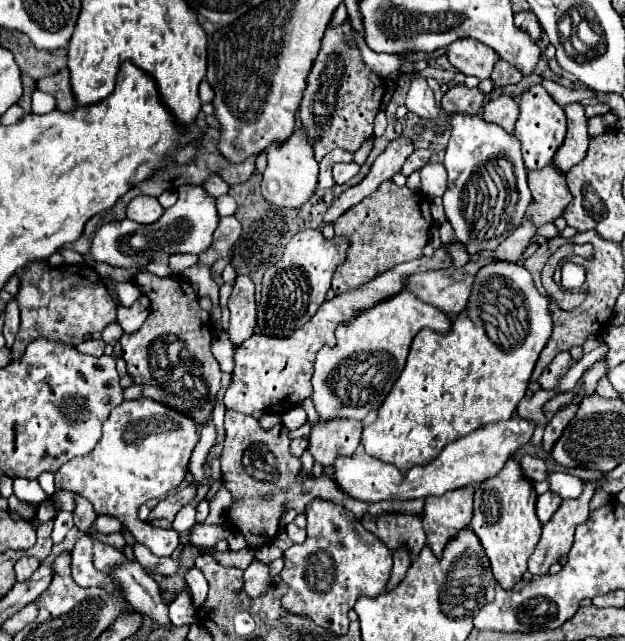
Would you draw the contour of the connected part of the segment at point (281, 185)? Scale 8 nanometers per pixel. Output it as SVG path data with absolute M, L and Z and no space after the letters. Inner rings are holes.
M299 126L287 142L275 142L267 148L267 168L263 172L263 182L261 182L261 192L263 198L269 200L275 206L283 208L297 208L305 204L311 194L317 188L317 174L319 174L319 162L315 160L313 146L307 138L307 130Z

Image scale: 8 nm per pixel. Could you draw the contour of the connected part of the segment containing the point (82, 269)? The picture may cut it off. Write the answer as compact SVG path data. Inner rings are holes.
M31 262L21 272L21 288L15 296L21 310L21 328L11 348L13 360L19 360L29 342L35 338L47 338L63 344L81 344L85 336L101 332L115 320L115 302L111 300L103 278L87 264L47 268L45 262Z

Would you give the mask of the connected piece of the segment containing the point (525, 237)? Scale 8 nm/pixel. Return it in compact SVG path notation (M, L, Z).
M525 218L525 222L499 246L499 250L493 250L491 254L479 254L479 256L483 260L487 258L499 258L499 260L509 260L509 262L523 260L523 254L529 248L533 236L535 236L535 226L531 218Z

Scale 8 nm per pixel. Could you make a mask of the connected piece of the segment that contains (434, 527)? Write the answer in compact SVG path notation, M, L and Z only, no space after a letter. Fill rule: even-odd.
M463 486L443 496L425 498L421 522L427 534L427 546L437 556L457 530L469 526L473 516L473 494L473 486Z

